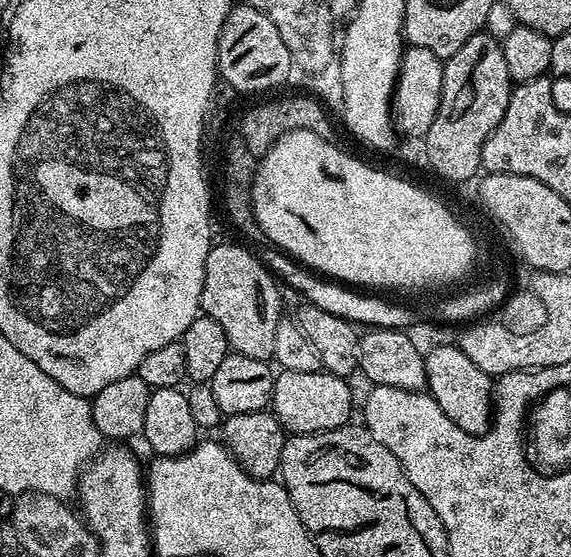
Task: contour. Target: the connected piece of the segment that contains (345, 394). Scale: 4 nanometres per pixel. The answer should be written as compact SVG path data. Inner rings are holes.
M322 369L301 373L280 370L275 376L270 410L279 419L284 432L308 435L318 431L335 430L352 422L351 387L342 375L331 375Z

